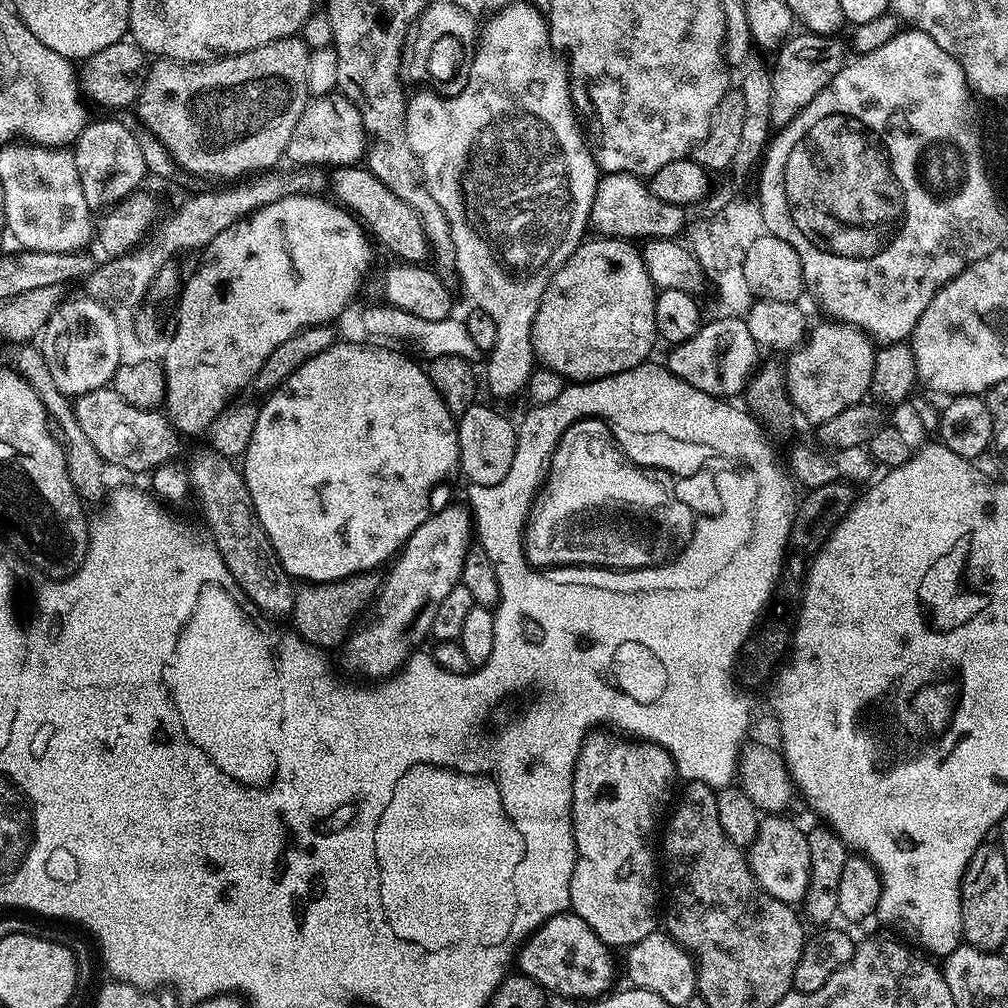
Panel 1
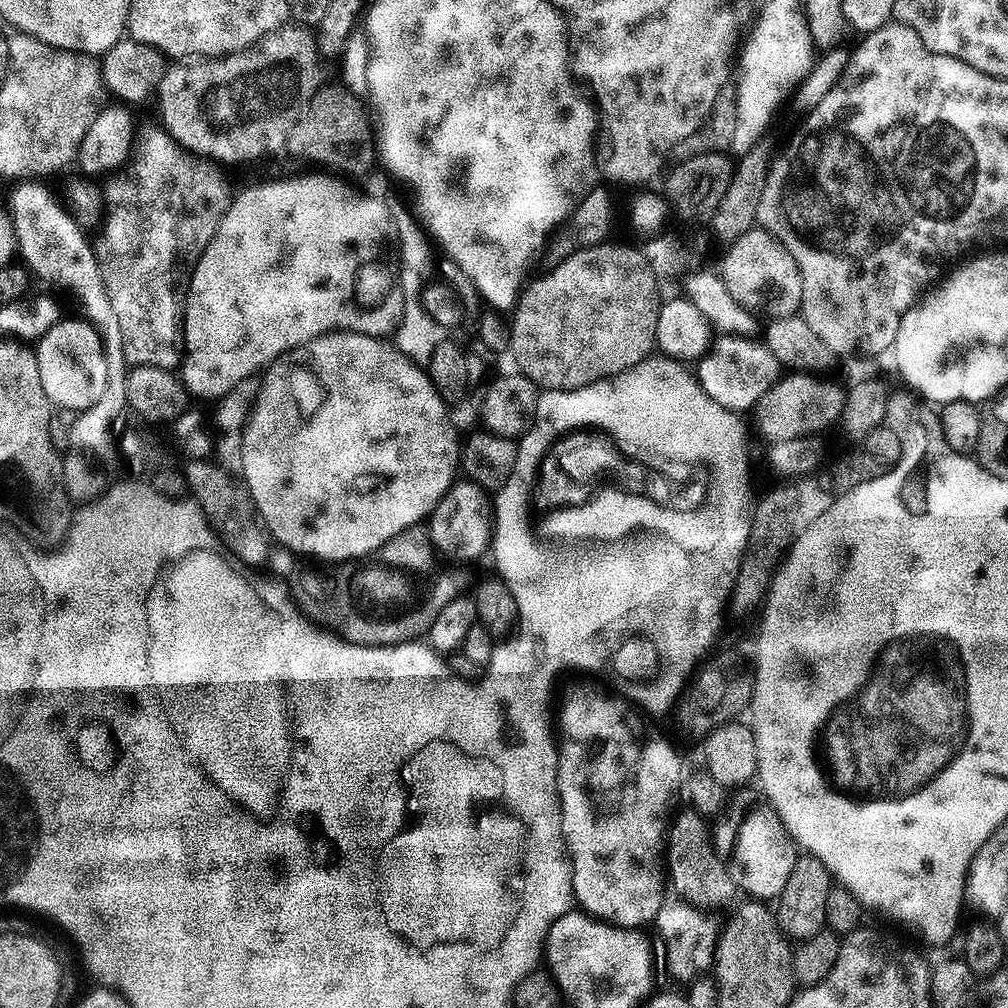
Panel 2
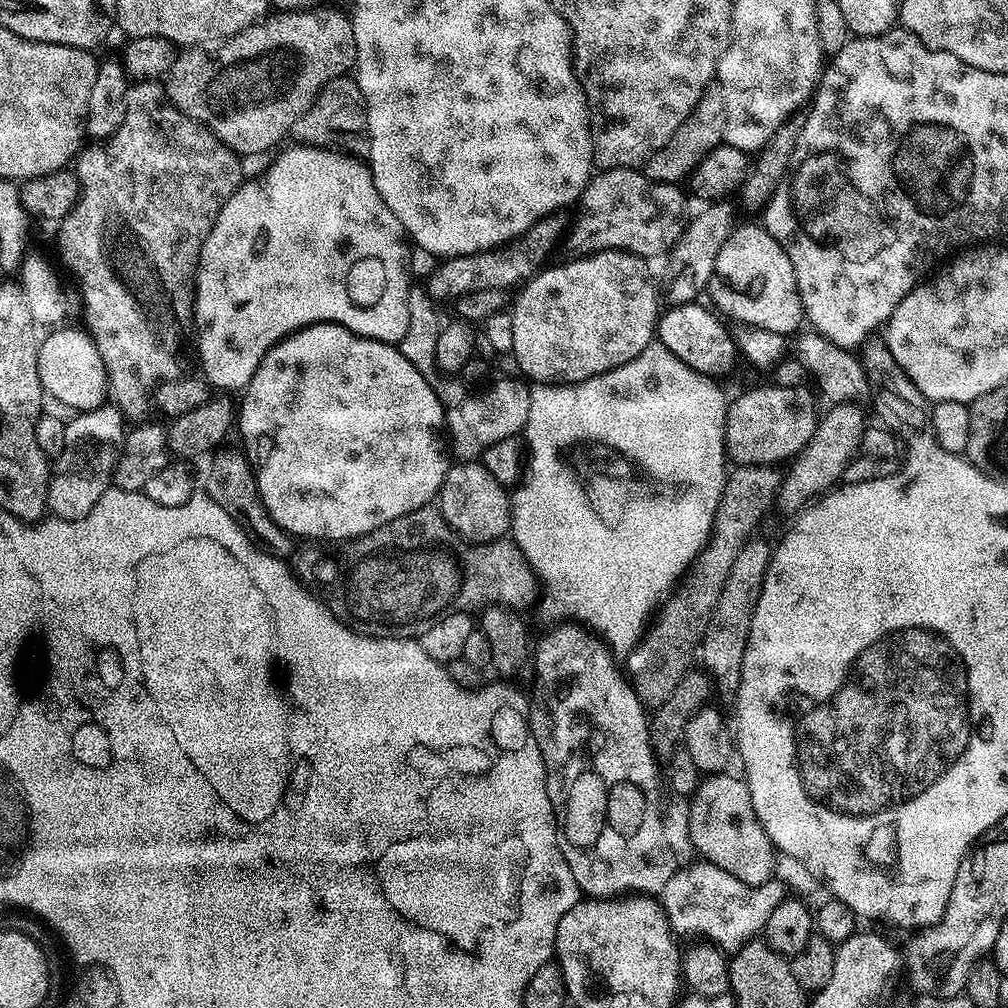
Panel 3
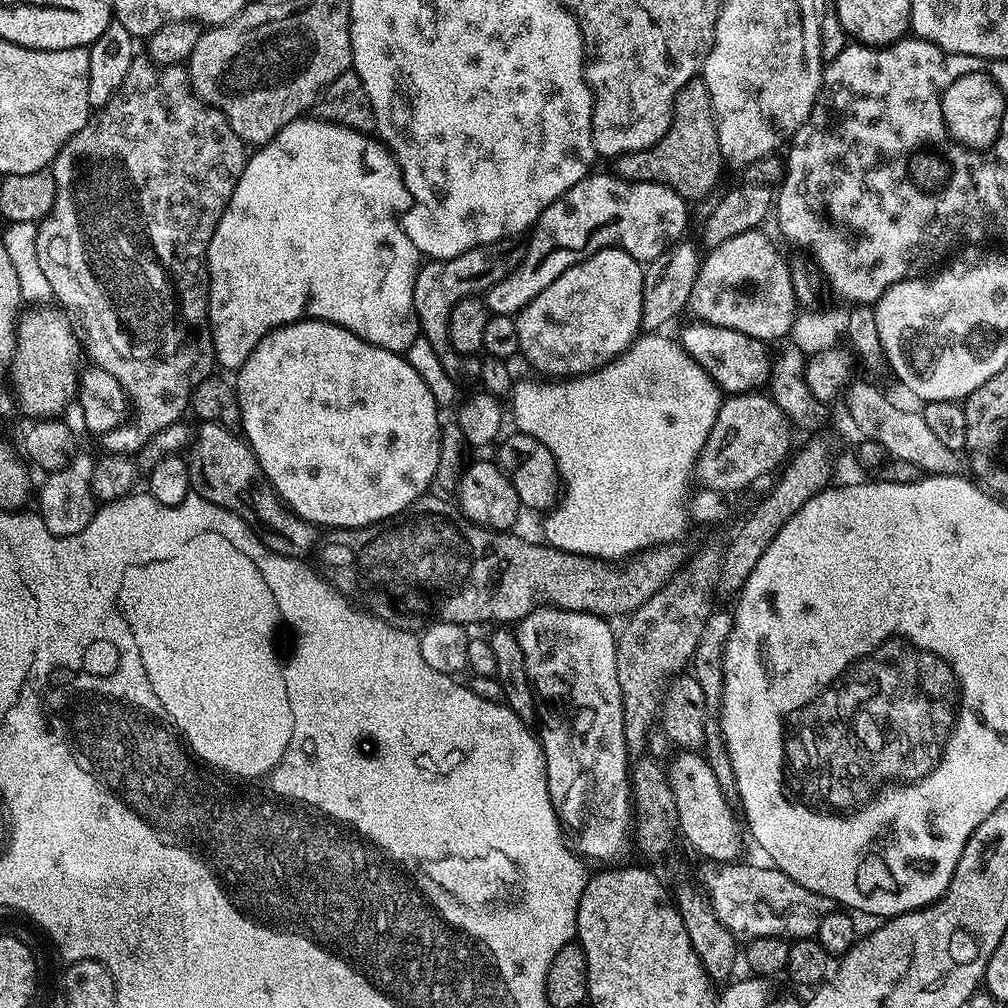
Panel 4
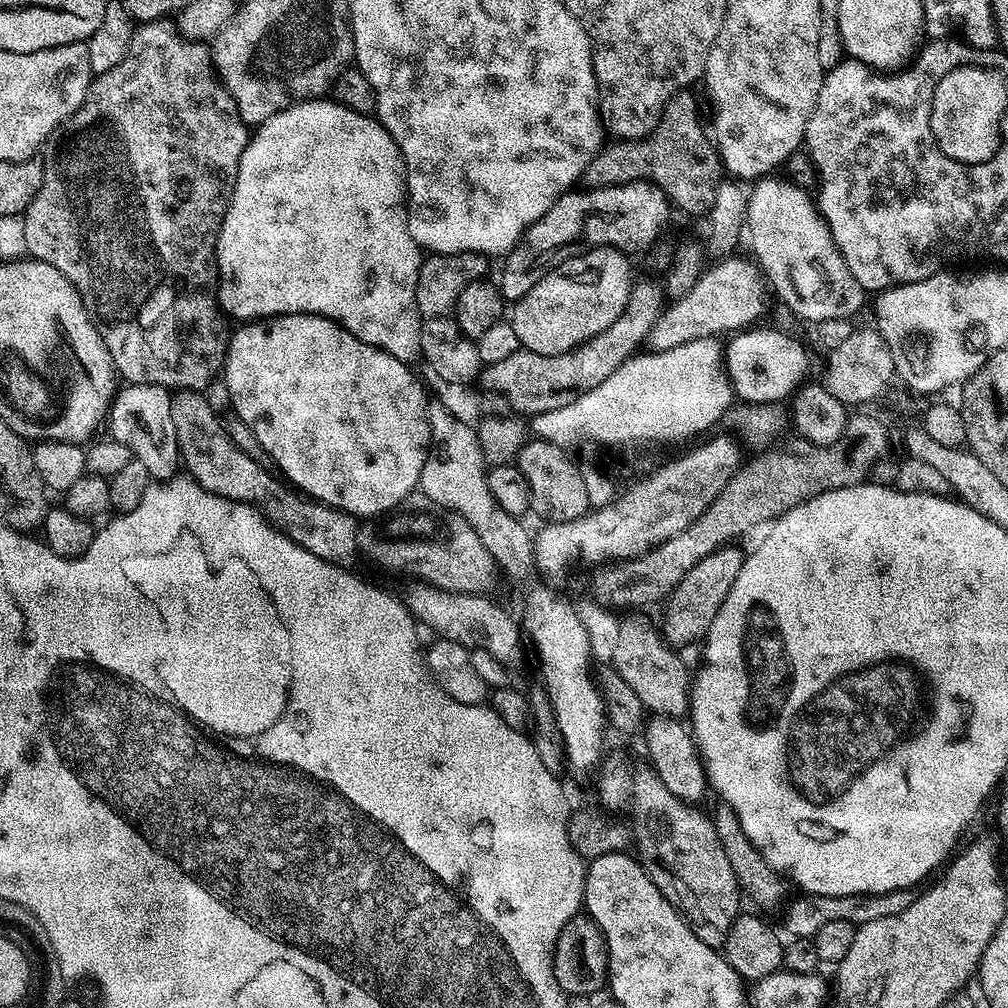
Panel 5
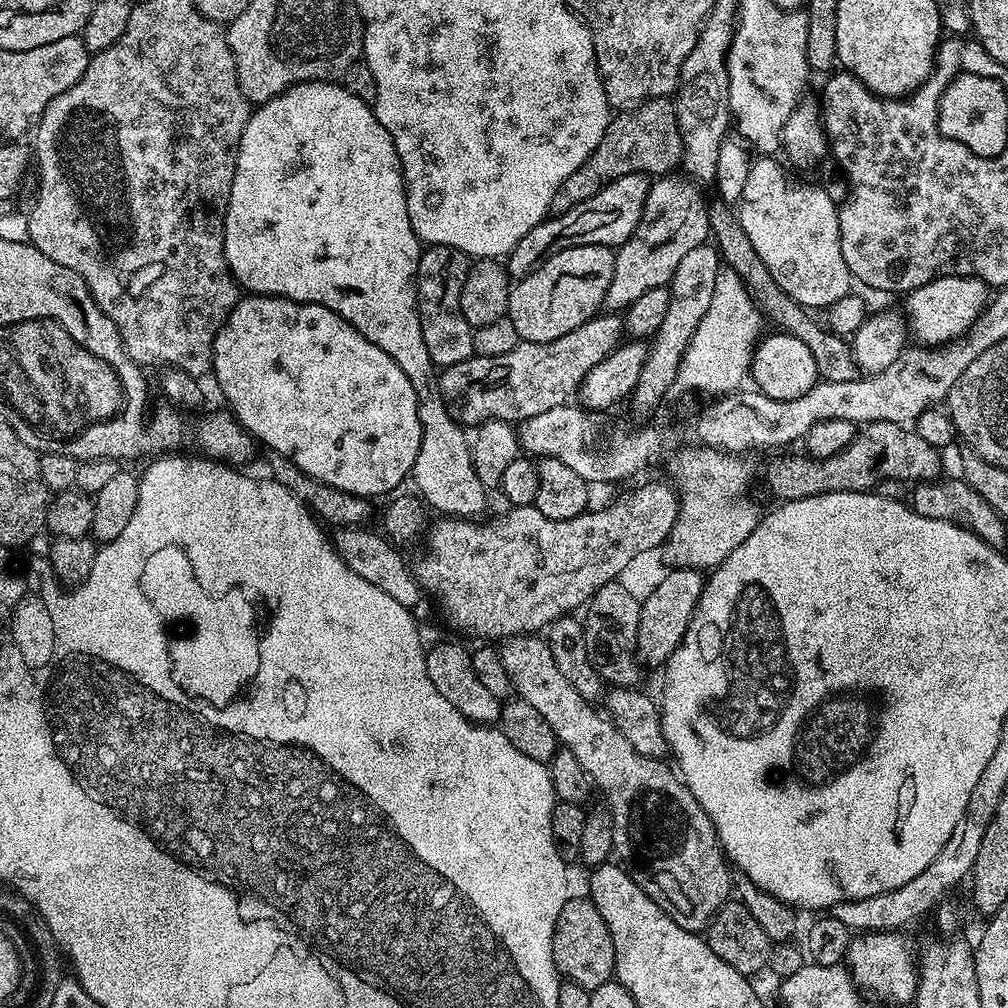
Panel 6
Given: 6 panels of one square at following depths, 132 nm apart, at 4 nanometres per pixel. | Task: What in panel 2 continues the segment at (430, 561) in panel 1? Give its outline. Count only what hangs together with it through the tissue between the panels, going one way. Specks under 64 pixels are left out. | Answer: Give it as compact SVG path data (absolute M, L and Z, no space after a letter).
M467 478L457 479L446 495L440 499L426 524L426 531L432 547L442 557L449 556L452 560L476 560L489 551L492 542L492 525L494 523L494 504L485 489L473 484Z

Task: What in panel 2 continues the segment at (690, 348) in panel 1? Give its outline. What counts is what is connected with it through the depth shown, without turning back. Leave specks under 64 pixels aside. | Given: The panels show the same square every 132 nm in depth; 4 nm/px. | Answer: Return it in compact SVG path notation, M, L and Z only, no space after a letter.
M733 333L717 335L697 361L696 367L698 367L697 380L706 390L706 394L720 406L738 413L753 409L761 397L777 383L782 374L781 364L777 362L766 344L754 338Z

